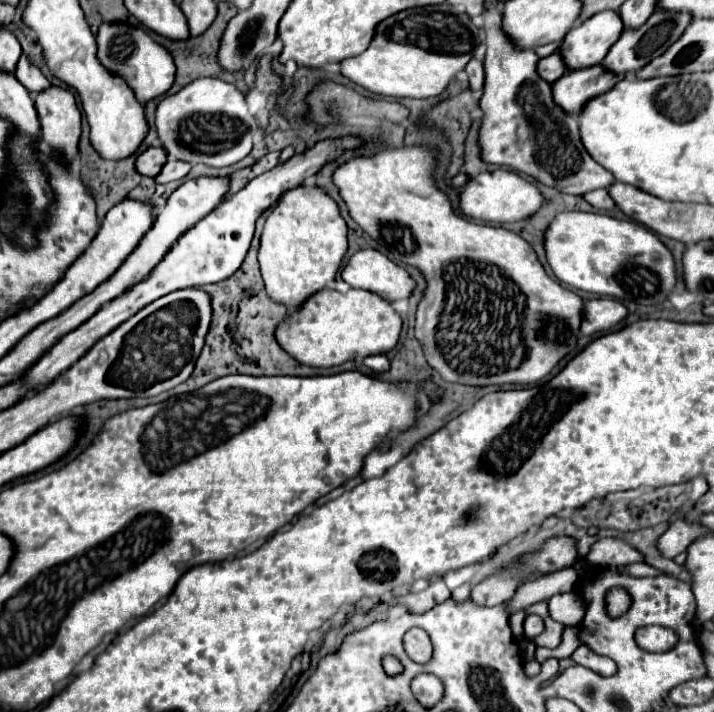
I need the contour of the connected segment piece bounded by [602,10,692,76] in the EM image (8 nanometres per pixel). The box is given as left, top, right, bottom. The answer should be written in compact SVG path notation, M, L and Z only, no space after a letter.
M654 12L644 26L640 26L634 32L622 32L622 36L618 38L618 42L610 48L610 52L606 54L606 58L602 60L602 68L606 68L606 72L612 74L634 74L640 68L644 68L648 62L652 62L654 58L658 58L660 54L664 54L684 32L684 28L690 24L690 16L688 14L674 14L674 12Z

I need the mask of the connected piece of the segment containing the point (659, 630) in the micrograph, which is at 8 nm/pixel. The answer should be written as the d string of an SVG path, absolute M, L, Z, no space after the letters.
M648 626L639 628L635 634L635 641L640 648L648 652L664 652L676 644L676 633L662 626Z

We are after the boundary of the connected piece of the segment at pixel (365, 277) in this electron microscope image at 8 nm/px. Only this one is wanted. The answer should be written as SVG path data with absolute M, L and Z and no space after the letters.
M372 248L358 250L344 266L342 278L352 288L370 290L374 294L380 294L388 302L408 300L416 290L416 280L408 270Z

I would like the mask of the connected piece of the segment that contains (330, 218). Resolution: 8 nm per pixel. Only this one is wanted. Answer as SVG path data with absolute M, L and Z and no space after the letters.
M320 188L288 190L266 218L260 238L258 262L268 296L288 306L290 314L296 312L312 294L334 282L346 250L346 222L336 202Z

